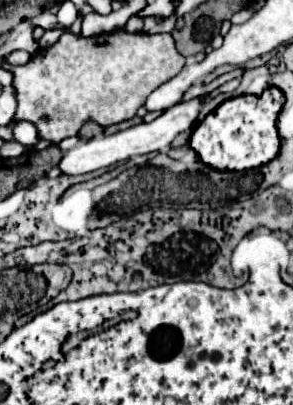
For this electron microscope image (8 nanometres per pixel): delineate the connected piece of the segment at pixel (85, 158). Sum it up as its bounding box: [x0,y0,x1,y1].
[58,97,202,175]

